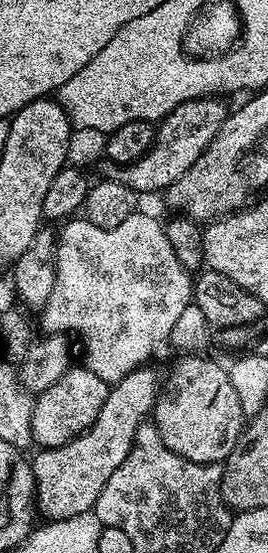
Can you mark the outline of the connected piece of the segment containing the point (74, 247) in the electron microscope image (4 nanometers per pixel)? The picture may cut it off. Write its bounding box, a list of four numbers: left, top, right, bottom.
[39,210,195,386]

